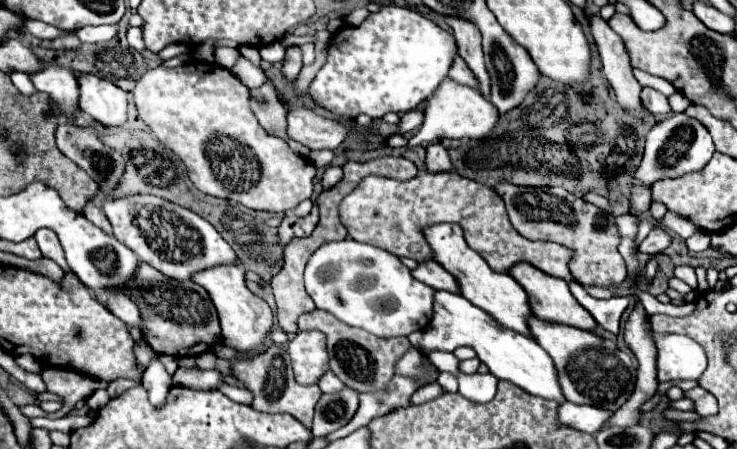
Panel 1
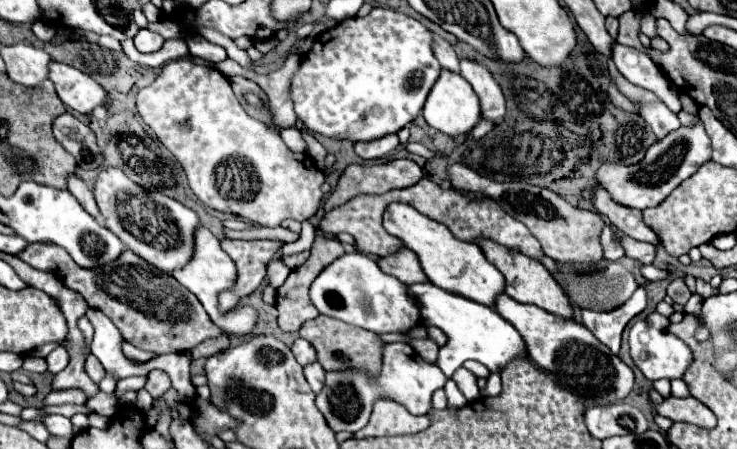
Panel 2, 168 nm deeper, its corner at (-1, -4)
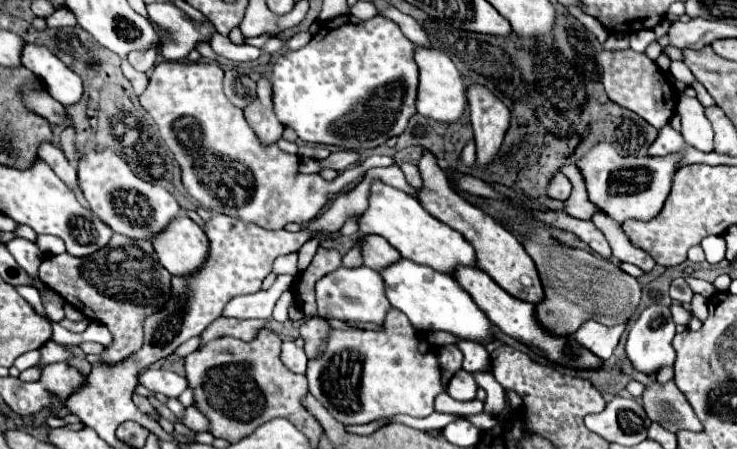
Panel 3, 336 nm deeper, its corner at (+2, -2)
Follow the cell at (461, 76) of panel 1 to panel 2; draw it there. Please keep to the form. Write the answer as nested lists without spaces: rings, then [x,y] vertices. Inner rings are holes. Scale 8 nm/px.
[[[434,35],[434,55],[436,55],[436,59],[440,61],[440,65],[442,65],[444,69],[458,73],[460,61],[458,61],[458,57],[456,57],[452,45],[450,45],[448,41],[444,41],[442,37],[438,37],[438,35]]]

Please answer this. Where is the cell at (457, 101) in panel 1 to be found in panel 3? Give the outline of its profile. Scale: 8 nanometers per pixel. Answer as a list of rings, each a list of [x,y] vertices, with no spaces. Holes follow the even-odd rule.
[[[415,49],[415,63],[419,65],[419,89],[417,89],[417,113],[443,121],[453,123],[463,115],[463,109],[467,105],[463,79],[451,61],[447,53],[441,53],[437,49]]]

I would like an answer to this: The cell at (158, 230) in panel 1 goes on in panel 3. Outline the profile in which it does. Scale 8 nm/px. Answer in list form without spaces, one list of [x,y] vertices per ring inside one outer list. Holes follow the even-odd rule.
[[[91,149],[81,153],[77,161],[77,177],[91,211],[99,215],[115,233],[131,239],[151,239],[181,211],[179,203],[167,189],[139,179],[127,161],[121,159],[113,149]]]

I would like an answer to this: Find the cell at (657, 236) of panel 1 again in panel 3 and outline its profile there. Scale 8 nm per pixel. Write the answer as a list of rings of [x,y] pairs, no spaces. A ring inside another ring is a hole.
[[[595,213],[591,217],[591,221],[595,225],[599,225],[599,229],[603,231],[603,235],[607,237],[611,249],[613,249],[613,257],[631,265],[637,265],[643,273],[649,273],[655,267],[655,261],[651,259],[651,255],[647,255],[643,249],[635,249],[631,245],[631,241],[627,239],[627,235],[623,233],[621,225],[615,225],[615,221],[611,217],[607,217],[605,213]]]

